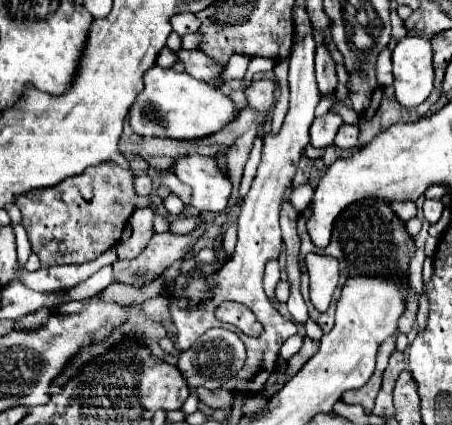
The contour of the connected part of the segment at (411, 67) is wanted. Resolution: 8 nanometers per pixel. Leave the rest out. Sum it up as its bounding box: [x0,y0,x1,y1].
[393,36,433,108]

